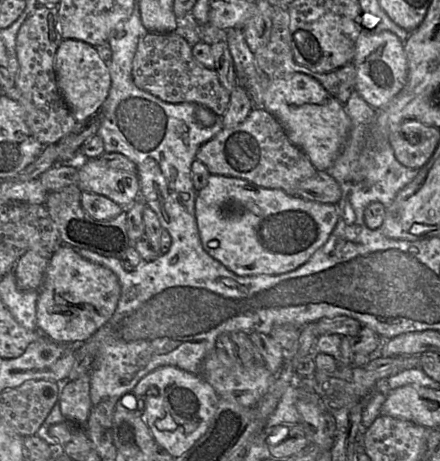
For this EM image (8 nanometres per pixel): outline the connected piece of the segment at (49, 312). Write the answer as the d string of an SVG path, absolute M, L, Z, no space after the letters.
M63 244L48 263L36 303L36 325L56 343L84 343L114 314L121 287L108 268L81 257L77 250Z

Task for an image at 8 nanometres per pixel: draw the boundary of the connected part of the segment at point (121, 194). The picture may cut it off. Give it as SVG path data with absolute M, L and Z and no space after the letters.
M99 158L87 159L79 166L78 187L82 192L103 195L123 209L140 195L137 174L111 168Z

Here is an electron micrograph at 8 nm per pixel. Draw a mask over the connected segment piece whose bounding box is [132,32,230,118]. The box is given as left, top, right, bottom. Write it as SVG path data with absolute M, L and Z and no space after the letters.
M148 32L139 41L133 58L132 76L138 88L168 103L196 103L221 118L229 105L230 92L221 85L217 72L197 61L192 46L175 32Z

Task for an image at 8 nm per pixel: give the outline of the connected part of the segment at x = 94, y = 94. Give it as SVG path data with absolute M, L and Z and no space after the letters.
M63 39L56 52L54 70L62 98L77 122L100 111L110 91L111 76L96 47L80 40Z

